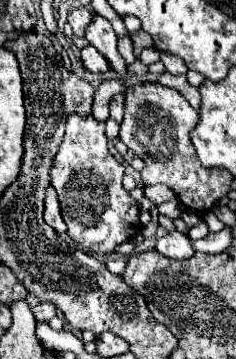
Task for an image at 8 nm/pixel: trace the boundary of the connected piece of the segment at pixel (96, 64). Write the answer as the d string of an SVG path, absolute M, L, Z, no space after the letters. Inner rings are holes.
M86 45L82 51L80 51L80 59L82 59L82 65L86 71L94 73L94 75L102 75L102 73L108 73L110 71L110 65L108 61L96 51L96 47L92 45Z

